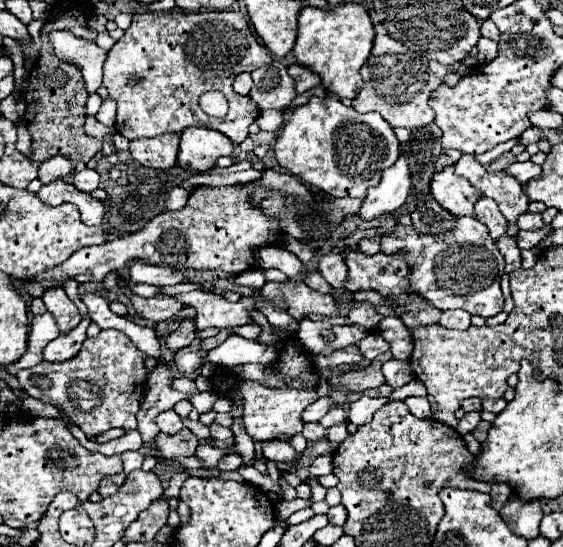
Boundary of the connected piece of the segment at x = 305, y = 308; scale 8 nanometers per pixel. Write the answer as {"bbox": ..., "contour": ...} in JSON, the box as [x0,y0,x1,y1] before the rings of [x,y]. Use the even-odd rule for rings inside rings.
{"bbox":[260,280,338,318],"contour":[[[288,280],[288,282],[266,282],[260,290],[264,300],[272,298],[286,298],[290,316],[304,318],[310,314],[324,314],[324,316],[336,316],[338,308],[332,296],[320,294],[312,288],[308,288],[302,280]]]}

